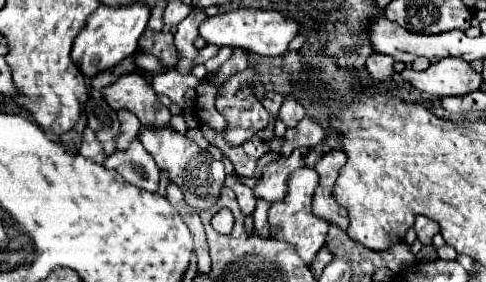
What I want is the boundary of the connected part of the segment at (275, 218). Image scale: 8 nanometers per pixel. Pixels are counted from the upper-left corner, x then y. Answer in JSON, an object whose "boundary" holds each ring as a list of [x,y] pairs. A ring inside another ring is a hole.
{"boundary":[[[301,167],[297,171],[293,171],[293,175],[289,175],[285,199],[275,201],[269,209],[269,225],[271,225],[269,235],[273,235],[275,239],[285,239],[285,241],[293,243],[305,263],[311,263],[315,259],[317,251],[325,245],[327,231],[329,231],[329,223],[311,211],[311,201],[313,201],[313,193],[315,193],[317,185],[319,185],[317,171],[309,169],[309,167]]]}

